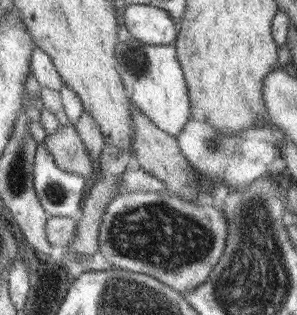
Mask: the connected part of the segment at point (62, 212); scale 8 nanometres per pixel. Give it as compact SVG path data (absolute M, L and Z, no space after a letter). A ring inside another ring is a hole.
M43 142L37 145L33 184L42 207L50 216L76 220L81 217L86 178L58 167Z

